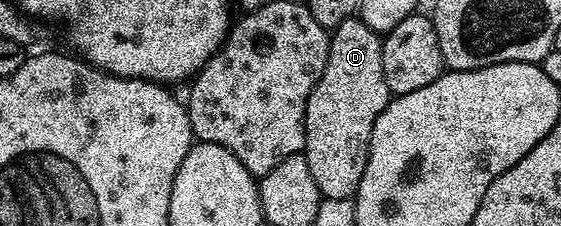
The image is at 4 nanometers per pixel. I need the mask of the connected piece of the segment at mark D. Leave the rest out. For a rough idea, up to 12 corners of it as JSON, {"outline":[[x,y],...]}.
{"outline":[[357,16],[308,95],[304,156],[325,199],[360,190],[392,99]]}

